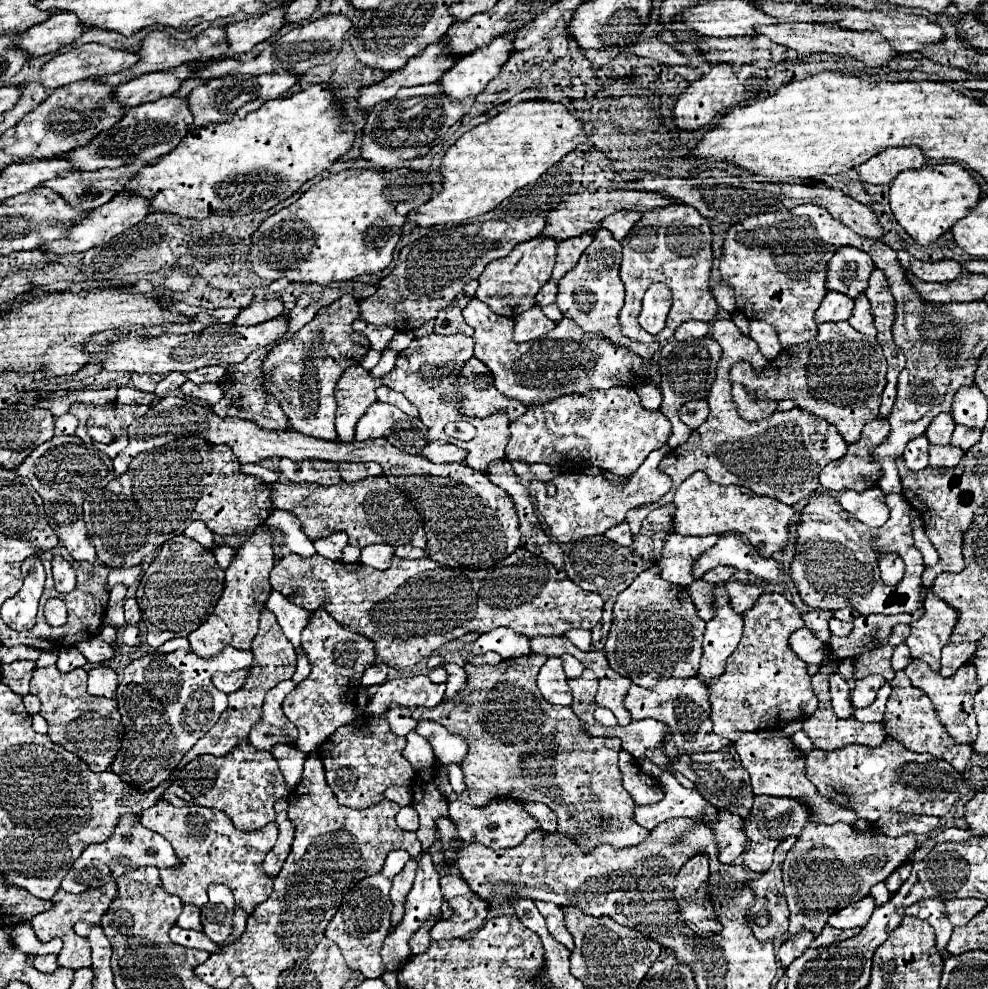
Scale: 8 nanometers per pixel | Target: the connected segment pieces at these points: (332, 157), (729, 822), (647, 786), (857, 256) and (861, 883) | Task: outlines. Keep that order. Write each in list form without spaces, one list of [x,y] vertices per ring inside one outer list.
[[[313,84],[307,90],[301,90],[301,92],[293,94],[291,98],[277,98],[277,100],[265,102],[261,108],[257,108],[251,114],[247,114],[243,120],[237,118],[237,120],[227,122],[227,124],[213,124],[213,126],[207,126],[207,128],[193,128],[193,130],[189,130],[189,134],[177,144],[177,148],[173,148],[169,154],[161,156],[155,164],[147,164],[145,170],[141,170],[133,180],[129,180],[129,184],[125,184],[125,192],[129,196],[135,196],[135,194],[137,196],[145,196],[149,200],[151,210],[171,212],[171,214],[179,214],[183,218],[195,218],[195,220],[203,220],[203,218],[207,218],[211,214],[221,216],[221,214],[247,214],[247,212],[253,212],[253,210],[269,210],[275,204],[279,204],[285,198],[289,198],[293,192],[297,192],[303,182],[307,182],[313,176],[325,172],[339,156],[343,156],[351,148],[353,138],[355,138],[353,126],[343,126],[339,118],[341,118],[341,110],[337,106],[335,96],[329,90],[329,84]]]
[[[721,810],[719,822],[711,828],[715,830],[715,836],[717,836],[719,860],[723,864],[733,864],[747,848],[747,838],[743,832],[743,818]]]
[[[625,750],[621,752],[621,772],[623,772],[625,790],[631,794],[635,806],[647,806],[661,800],[663,792],[659,782],[655,778],[651,780],[649,774],[641,772],[633,762],[633,756],[629,756],[629,752]]]
[[[839,246],[827,264],[827,290],[857,298],[865,288],[875,264],[863,250]]]
[[[835,822],[831,826],[807,824],[783,862],[785,898],[791,910],[789,936],[797,934],[801,928],[807,928],[817,936],[833,912],[865,898],[869,888],[883,882],[899,864],[909,860],[915,848],[915,836],[889,838],[883,832],[877,832],[875,826],[859,834],[845,822]]]

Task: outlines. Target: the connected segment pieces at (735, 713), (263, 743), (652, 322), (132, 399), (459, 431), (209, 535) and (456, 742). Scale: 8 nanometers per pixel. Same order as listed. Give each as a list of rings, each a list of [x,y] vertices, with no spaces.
[[[773,592],[773,594],[765,594],[765,596],[761,594],[759,600],[755,602],[755,606],[749,608],[749,610],[743,614],[743,622],[745,622],[745,624],[743,624],[741,642],[739,642],[739,646],[735,648],[733,656],[729,656],[727,666],[725,666],[725,672],[707,684],[707,688],[709,688],[709,702],[711,702],[713,732],[717,732],[719,736],[723,736],[723,738],[727,738],[727,740],[731,740],[731,742],[735,742],[737,736],[741,736],[741,732],[753,732],[753,730],[781,730],[781,728],[785,728],[787,724],[791,724],[791,722],[795,722],[795,720],[807,720],[807,718],[813,716],[813,712],[817,710],[817,696],[815,696],[813,690],[811,690],[811,678],[809,678],[809,674],[807,674],[807,664],[801,662],[801,658],[795,656],[795,652],[789,648],[789,636],[791,636],[797,628],[803,628],[801,612],[799,612],[791,602],[787,602],[781,594],[775,594],[775,592]]]
[[[287,680],[277,684],[277,688],[273,688],[267,694],[263,704],[263,714],[261,714],[263,720],[249,734],[249,740],[257,750],[271,750],[275,744],[295,746],[297,728],[289,722],[289,718],[283,714],[283,708],[281,708],[285,696],[293,690],[295,690],[295,682]]]
[[[653,283],[647,288],[642,303],[639,324],[649,334],[661,332],[671,308],[671,290],[665,283]]]
[[[119,388],[117,390],[117,402],[121,402],[121,404],[145,404],[145,406],[151,406],[151,402],[153,402],[153,398],[155,398],[155,394],[151,394],[151,392],[141,392],[141,390],[137,390],[137,388]]]
[[[458,421],[447,424],[445,432],[448,436],[462,440],[470,441],[476,435],[475,427],[468,422]]]
[[[191,522],[187,528],[185,528],[185,532],[183,532],[185,536],[189,536],[189,538],[195,538],[203,548],[213,548],[215,546],[215,542],[213,542],[213,532],[203,524],[203,522]]]
[[[429,720],[417,722],[415,732],[429,740],[429,744],[433,746],[433,752],[435,752],[435,756],[439,758],[441,764],[461,762],[463,756],[465,756],[465,752],[467,752],[465,740],[461,740],[461,736],[449,734],[449,732],[447,732],[441,724],[437,724],[437,722],[429,722]]]

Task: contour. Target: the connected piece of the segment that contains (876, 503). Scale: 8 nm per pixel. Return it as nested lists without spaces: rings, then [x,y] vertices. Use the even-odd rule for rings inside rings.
[[[875,486],[865,492],[845,490],[839,498],[841,508],[855,516],[859,522],[867,526],[883,526],[889,518],[889,508],[883,504],[883,492]]]

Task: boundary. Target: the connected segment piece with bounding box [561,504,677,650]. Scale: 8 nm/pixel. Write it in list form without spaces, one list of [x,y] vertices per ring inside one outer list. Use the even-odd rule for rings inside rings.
[[[667,504],[661,506],[657,510],[653,510],[641,524],[641,532],[635,538],[635,542],[629,548],[621,548],[619,544],[613,544],[611,540],[607,540],[605,536],[589,536],[585,540],[577,540],[577,542],[569,542],[569,544],[561,544],[563,552],[565,552],[565,572],[567,576],[577,582],[583,590],[589,592],[599,592],[601,598],[605,600],[605,608],[603,608],[603,620],[593,628],[593,646],[597,650],[601,650],[609,626],[611,626],[611,608],[615,604],[615,598],[619,592],[623,592],[639,572],[643,572],[645,568],[651,568],[653,562],[657,562],[661,558],[661,550],[665,544],[665,538],[675,532],[673,528],[673,520],[675,520],[675,504]]]

